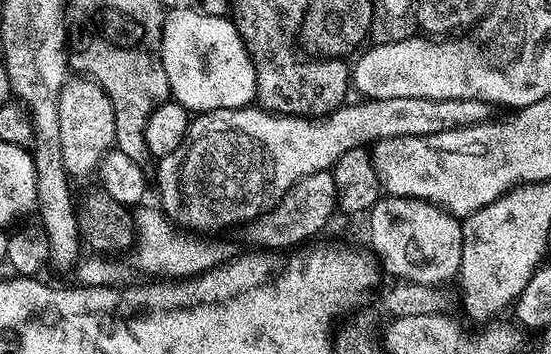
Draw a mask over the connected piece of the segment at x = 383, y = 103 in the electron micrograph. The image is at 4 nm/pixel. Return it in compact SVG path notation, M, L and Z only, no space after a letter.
M396 96L395 98L372 98L369 100L358 100L355 106L343 104L326 115L323 119L310 119L301 116L287 116L284 114L272 114L267 110L255 108L253 105L241 106L238 110L232 108L220 108L219 110L207 110L199 113L198 118L189 123L184 139L184 145L175 150L173 154L166 155L157 163L158 165L158 198L160 209L178 228L185 228L190 232L218 232L216 230L224 226L234 226L237 222L248 224L253 218L259 218L264 212L268 212L278 203L281 198L292 188L294 182L300 181L304 176L312 176L321 170L330 170L344 152L365 147L367 144L378 142L381 138L427 138L436 136L440 132L452 132L453 130L463 130L469 126L478 126L482 122L491 121L491 103L484 100L436 100L435 98L421 98L420 96Z

